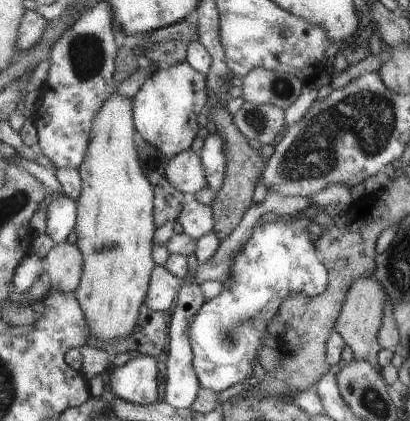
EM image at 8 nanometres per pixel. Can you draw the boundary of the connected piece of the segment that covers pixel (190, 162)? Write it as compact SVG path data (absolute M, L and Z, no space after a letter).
M191 148L171 160L167 174L171 182L189 196L211 185L202 155Z

